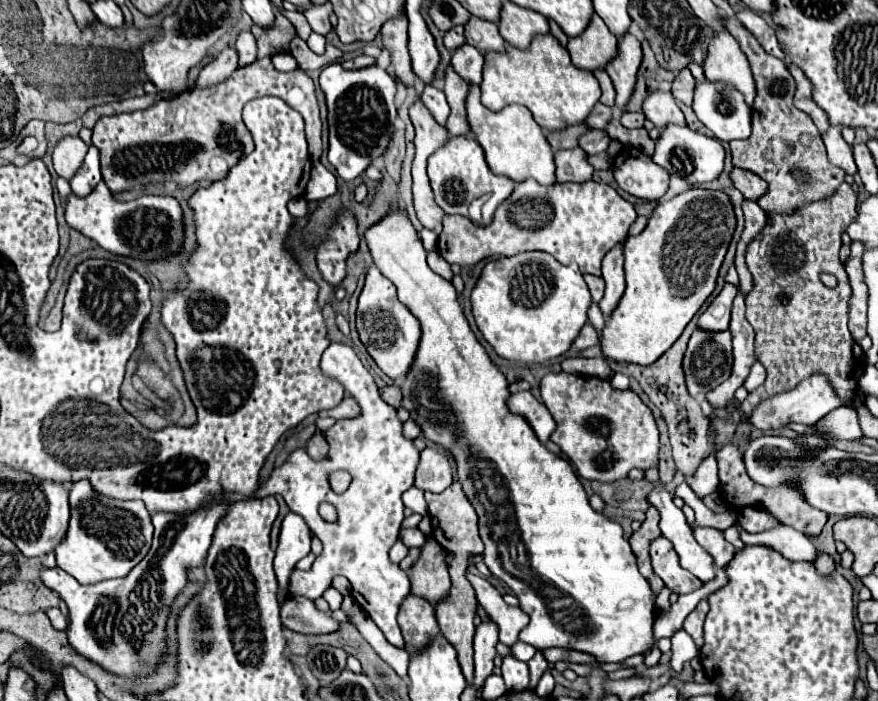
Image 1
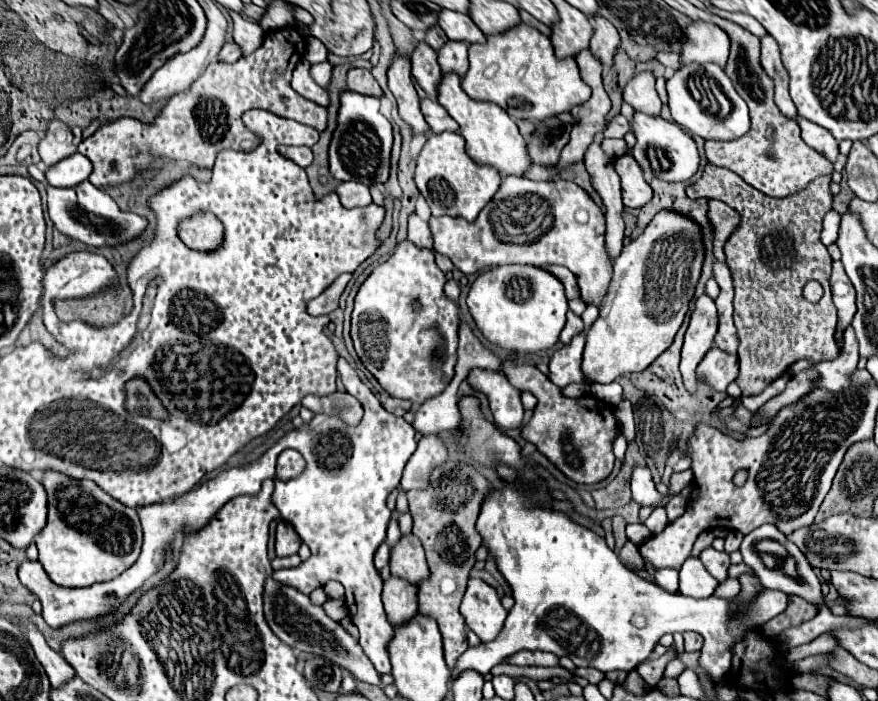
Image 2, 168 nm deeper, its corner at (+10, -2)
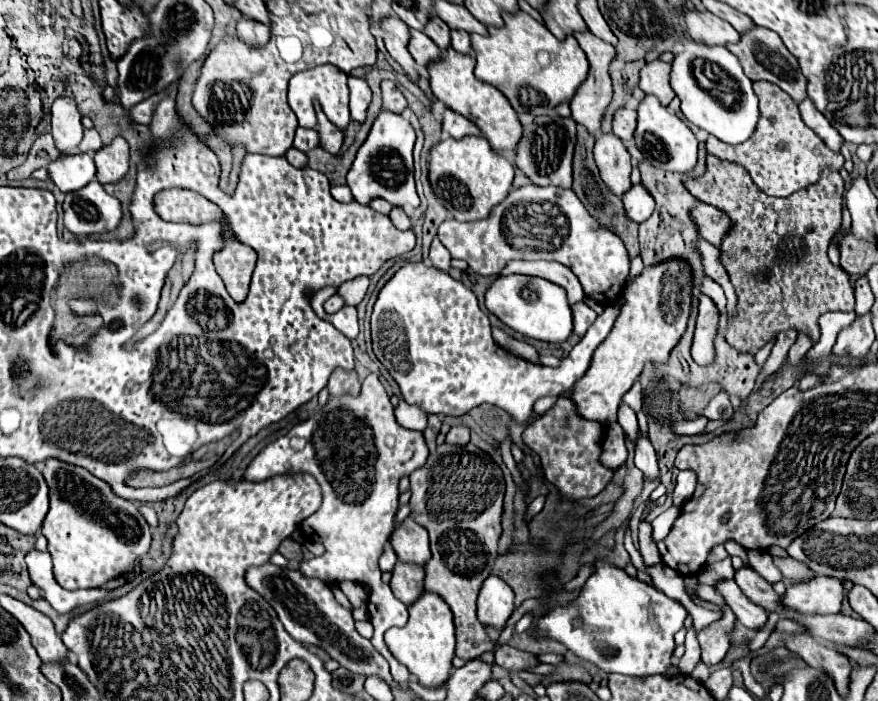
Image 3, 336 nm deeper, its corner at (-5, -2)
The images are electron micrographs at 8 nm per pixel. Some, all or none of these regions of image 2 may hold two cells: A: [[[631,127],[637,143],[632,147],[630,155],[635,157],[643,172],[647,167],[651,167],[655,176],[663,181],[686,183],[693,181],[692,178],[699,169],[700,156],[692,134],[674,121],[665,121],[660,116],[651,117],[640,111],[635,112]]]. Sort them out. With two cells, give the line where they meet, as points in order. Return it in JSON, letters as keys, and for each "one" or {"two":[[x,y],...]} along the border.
{"A":"one"}

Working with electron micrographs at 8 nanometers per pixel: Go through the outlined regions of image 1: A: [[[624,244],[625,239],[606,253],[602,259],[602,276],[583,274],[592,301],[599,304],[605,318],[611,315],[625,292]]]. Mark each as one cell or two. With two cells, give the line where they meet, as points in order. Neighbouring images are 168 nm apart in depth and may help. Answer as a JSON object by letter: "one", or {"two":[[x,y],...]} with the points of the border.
{"A":{"two":[[602,276],[603,294],[598,303]]}}

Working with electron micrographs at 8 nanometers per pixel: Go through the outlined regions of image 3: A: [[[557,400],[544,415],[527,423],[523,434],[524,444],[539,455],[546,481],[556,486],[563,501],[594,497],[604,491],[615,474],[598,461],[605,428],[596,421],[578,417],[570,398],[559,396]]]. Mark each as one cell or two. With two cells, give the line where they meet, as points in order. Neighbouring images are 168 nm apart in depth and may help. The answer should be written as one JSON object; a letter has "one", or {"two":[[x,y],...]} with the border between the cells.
{"A":"one"}

